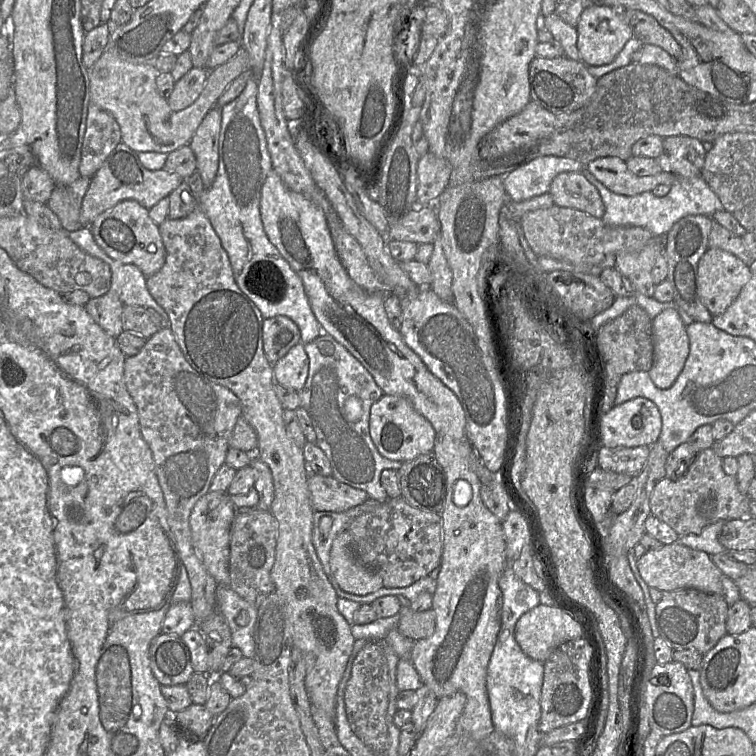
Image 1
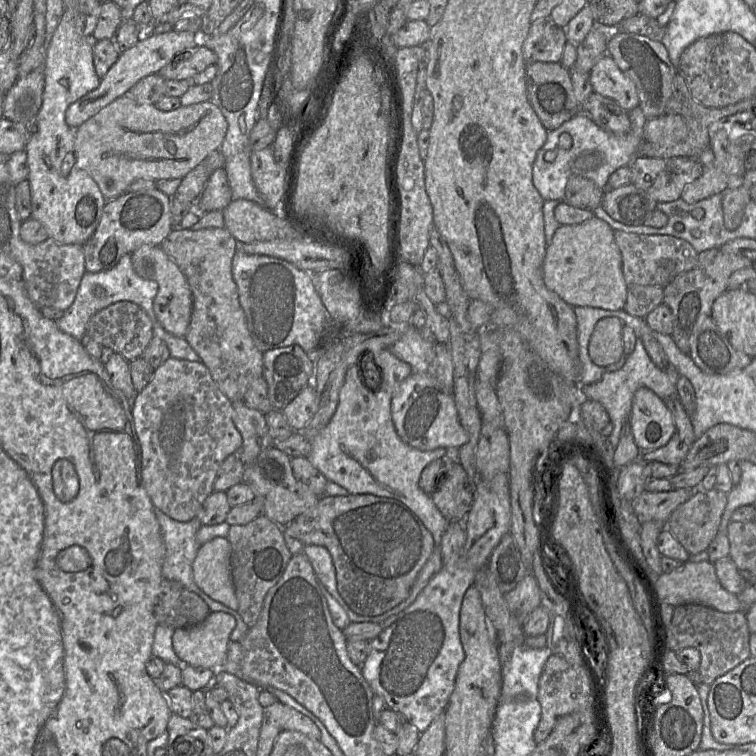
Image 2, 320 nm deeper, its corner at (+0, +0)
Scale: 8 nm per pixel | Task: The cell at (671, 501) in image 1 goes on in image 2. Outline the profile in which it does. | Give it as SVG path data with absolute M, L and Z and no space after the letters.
M716 488L708 491L695 489L690 497L671 513L666 528L673 533L690 555L700 554L707 550L717 535L726 505L726 493Z

